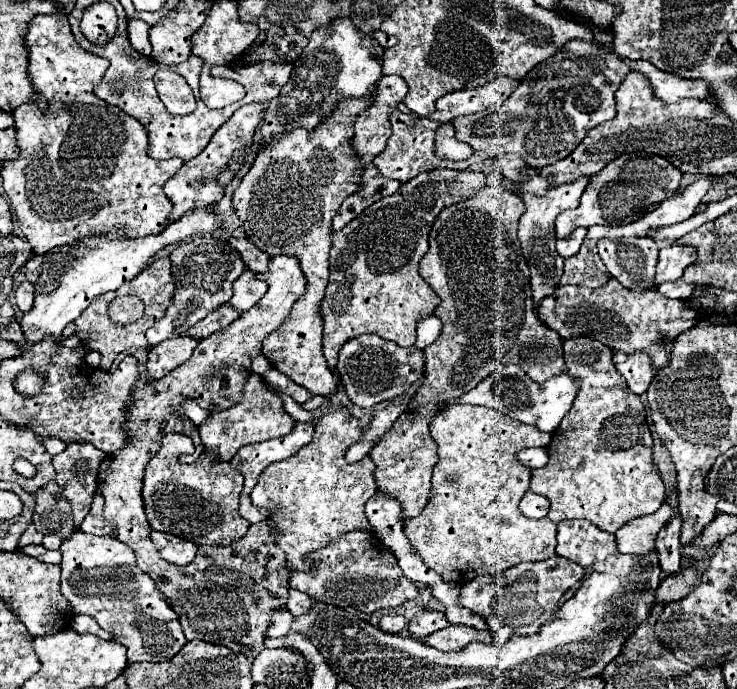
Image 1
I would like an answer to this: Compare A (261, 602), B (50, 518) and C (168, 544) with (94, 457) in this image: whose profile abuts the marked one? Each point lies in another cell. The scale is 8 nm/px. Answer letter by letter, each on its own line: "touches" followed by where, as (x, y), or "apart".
A: touches (98, 471)
B: touches (69, 502)
C: apart

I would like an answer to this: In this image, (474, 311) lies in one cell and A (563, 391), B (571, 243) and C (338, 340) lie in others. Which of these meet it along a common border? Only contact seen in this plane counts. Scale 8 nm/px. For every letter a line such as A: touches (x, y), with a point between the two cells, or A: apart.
A: touches (517, 366)
B: apart
C: touches (428, 245)

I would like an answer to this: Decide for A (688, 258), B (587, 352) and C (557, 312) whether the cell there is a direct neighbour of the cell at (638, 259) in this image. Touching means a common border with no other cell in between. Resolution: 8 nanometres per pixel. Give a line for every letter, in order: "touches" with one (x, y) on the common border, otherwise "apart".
A: touches (655, 269)
B: apart
C: touches (629, 288)

